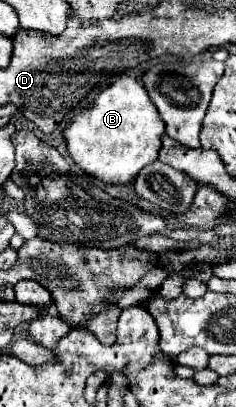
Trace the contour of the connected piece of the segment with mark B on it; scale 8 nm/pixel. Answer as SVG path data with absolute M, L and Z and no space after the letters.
M121 78L107 86L63 132L73 162L93 178L115 186L131 184L147 164L157 160L163 134L163 120L155 104L147 98L143 84L133 78Z

